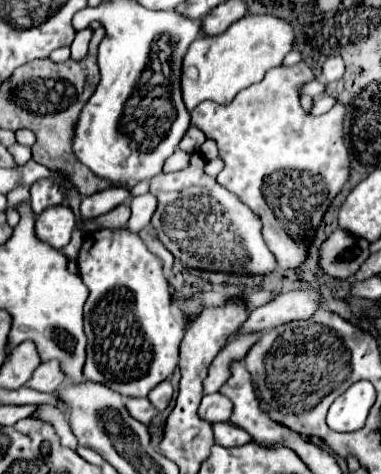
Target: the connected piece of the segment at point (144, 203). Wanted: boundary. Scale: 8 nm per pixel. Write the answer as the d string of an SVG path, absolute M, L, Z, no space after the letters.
M152 194L136 196L130 200L130 208L132 208L132 216L128 220L128 230L138 234L140 228L150 224L150 218L156 210L156 196L152 196Z

